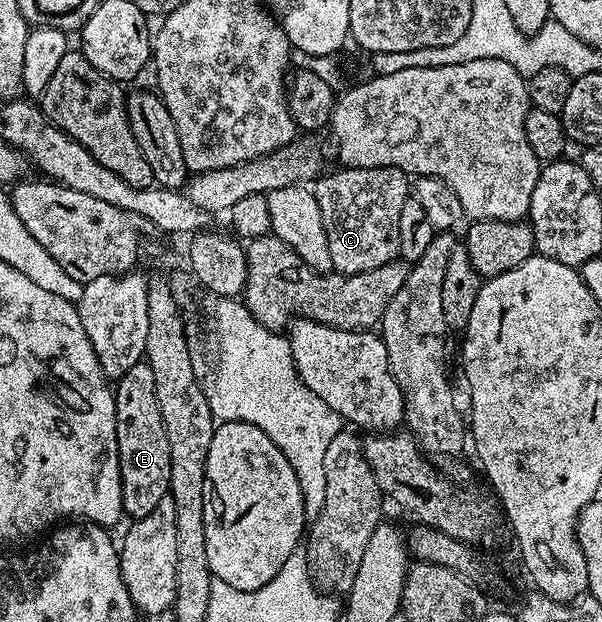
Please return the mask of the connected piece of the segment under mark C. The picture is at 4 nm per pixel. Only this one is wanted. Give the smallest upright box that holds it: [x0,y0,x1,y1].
[312,166,412,274]

